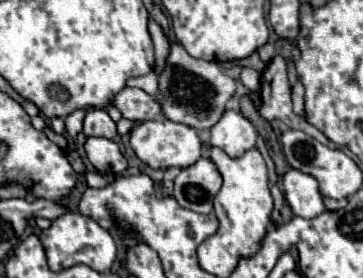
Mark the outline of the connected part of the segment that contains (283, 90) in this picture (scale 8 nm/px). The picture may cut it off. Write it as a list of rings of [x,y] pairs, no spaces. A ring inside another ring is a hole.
[[[279,54],[267,64],[267,68],[261,74],[261,108],[259,108],[259,114],[265,120],[281,120],[289,128],[303,130],[309,136],[313,134],[325,146],[335,148],[333,142],[329,142],[319,130],[315,130],[311,124],[307,124],[301,116],[297,116],[291,110],[291,86],[287,80],[287,62]]]

